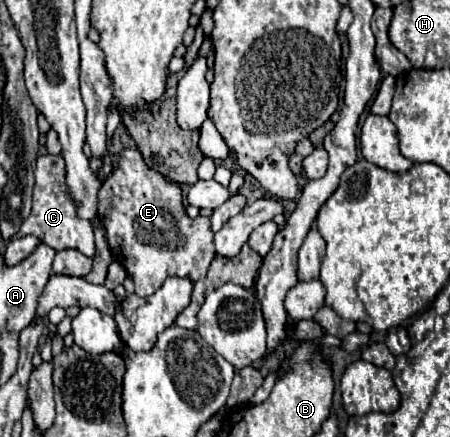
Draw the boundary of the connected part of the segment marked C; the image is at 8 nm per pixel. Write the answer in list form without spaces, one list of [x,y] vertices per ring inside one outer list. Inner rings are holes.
[[[44,154],[38,158],[36,164],[36,184],[34,184],[34,196],[32,196],[32,214],[24,220],[18,236],[36,234],[44,244],[48,244],[54,250],[80,250],[88,258],[96,258],[96,242],[92,224],[88,220],[78,220],[74,212],[74,204],[70,204],[70,198],[66,192],[62,192],[62,156],[50,156]]]

